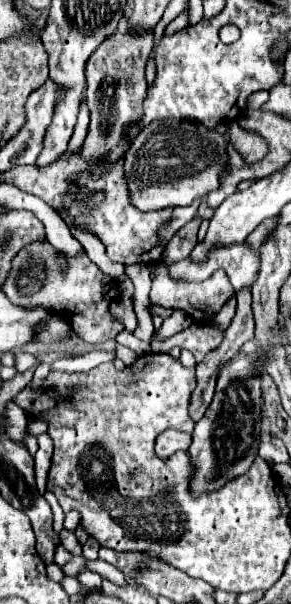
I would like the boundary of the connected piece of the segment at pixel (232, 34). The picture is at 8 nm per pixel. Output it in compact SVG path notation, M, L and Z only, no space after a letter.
M225 25L219 30L219 37L223 43L230 44L240 37L240 30L234 25Z

